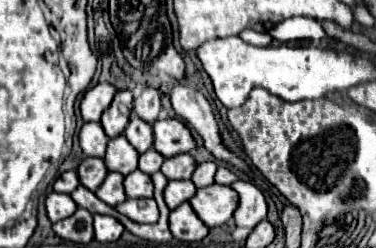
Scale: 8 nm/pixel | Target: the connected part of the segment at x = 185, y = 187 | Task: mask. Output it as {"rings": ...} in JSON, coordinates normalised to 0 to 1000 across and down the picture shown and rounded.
{"rings":[[[473,726],[473,734],[447,734],[441,766],[436,766],[436,806],[447,823],[452,847],[473,839],[484,815],[500,815],[521,774],[521,750],[511,742],[511,726]]]}

